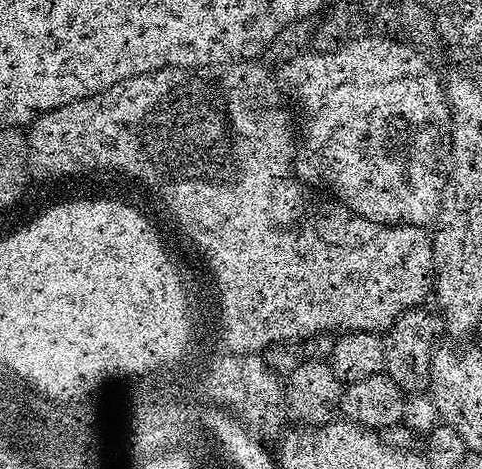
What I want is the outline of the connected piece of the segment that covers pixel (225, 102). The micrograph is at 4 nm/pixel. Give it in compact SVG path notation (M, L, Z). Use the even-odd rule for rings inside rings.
M236 61L234 65L212 65L198 69L160 69L147 75L135 75L67 107L47 111L42 117L34 119L28 126L29 138L29 175L34 182L49 181L52 177L64 179L76 173L85 173L89 169L118 169L137 178L142 185L153 190L162 202L173 208L179 224L185 233L197 244L197 253L213 262L213 267L220 277L221 289L224 290L225 311L228 317L229 331L225 341L234 348L237 355L253 355L265 350L276 341L300 342L316 333L334 335L351 331L371 331L384 334L403 311L415 309L426 304L425 296L430 296L434 284L433 238L428 228L420 225L384 225L363 219L355 215L342 201L330 199L320 192L304 185L293 169L295 156L295 117L290 106L283 100L281 86L276 76L264 64L252 61Z

